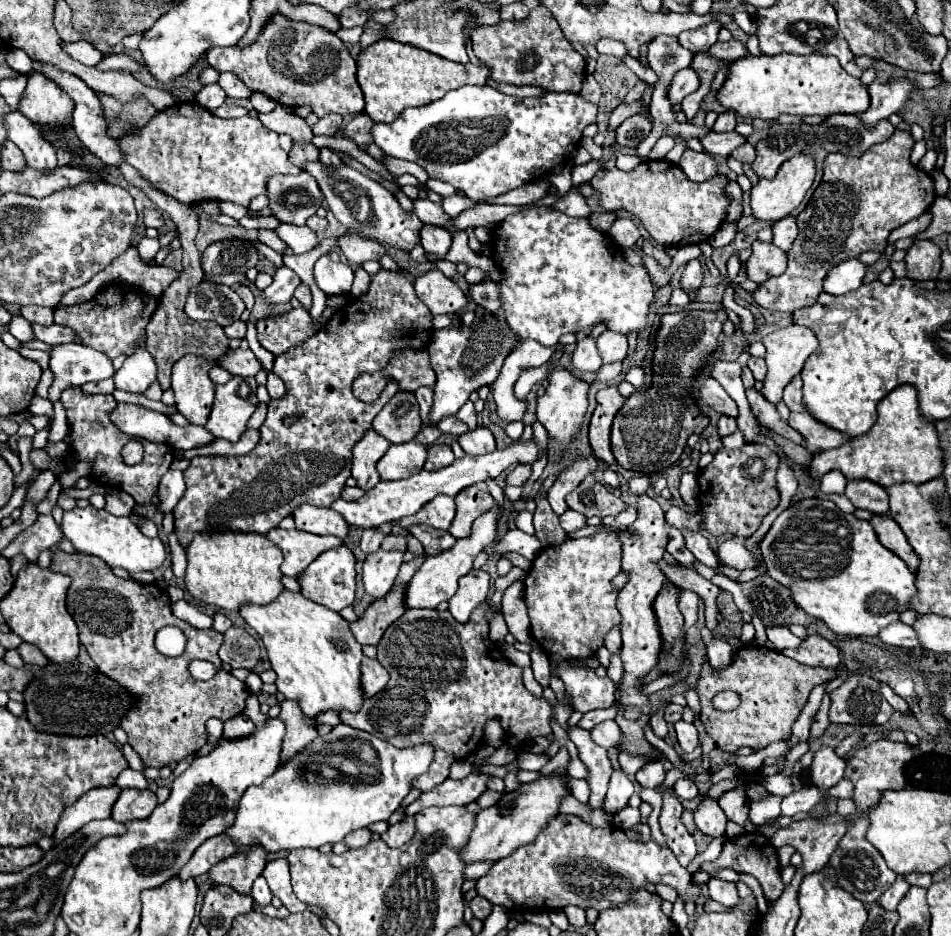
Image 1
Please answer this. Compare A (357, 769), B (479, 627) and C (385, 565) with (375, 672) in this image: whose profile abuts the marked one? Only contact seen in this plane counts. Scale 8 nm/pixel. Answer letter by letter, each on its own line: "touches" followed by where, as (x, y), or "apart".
A: apart
B: touches (386, 682)
C: apart

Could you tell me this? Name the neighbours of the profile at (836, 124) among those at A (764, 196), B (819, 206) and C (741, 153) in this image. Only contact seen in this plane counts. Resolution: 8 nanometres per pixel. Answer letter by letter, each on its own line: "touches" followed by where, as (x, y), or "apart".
A: touches (783, 163)
B: touches (863, 151)
C: touches (755, 154)

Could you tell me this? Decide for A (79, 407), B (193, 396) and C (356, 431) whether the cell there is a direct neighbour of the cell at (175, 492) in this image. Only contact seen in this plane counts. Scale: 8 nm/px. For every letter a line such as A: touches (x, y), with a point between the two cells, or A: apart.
A: touches (159, 482)
B: apart
C: touches (183, 493)

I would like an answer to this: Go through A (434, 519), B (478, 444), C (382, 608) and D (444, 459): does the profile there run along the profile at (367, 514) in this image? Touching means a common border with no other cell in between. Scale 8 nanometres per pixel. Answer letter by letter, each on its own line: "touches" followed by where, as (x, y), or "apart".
A: touches (432, 499)
B: touches (480, 455)
C: apart
D: touches (439, 468)

